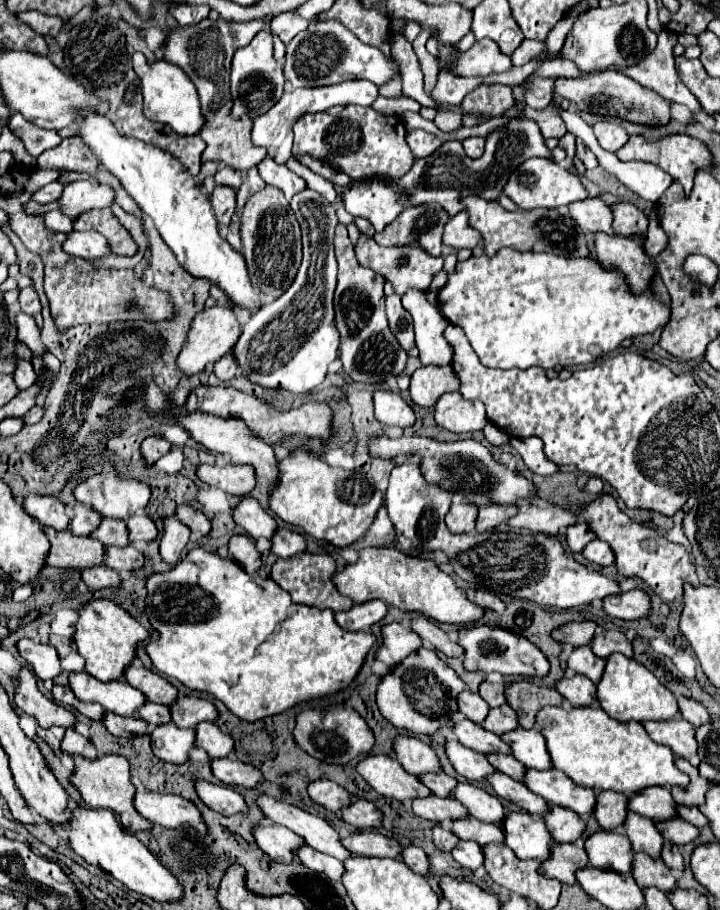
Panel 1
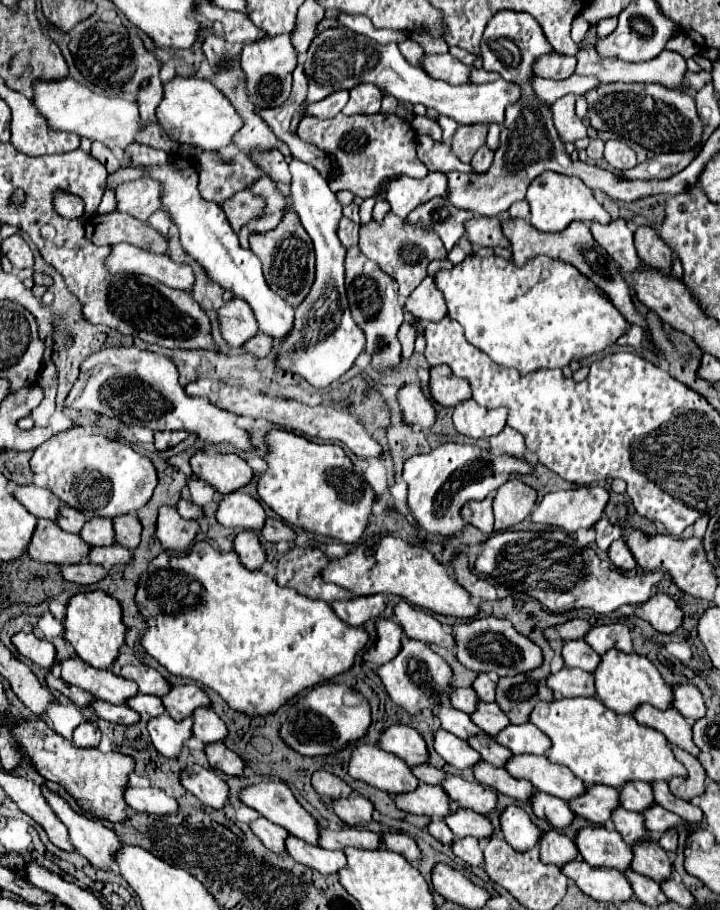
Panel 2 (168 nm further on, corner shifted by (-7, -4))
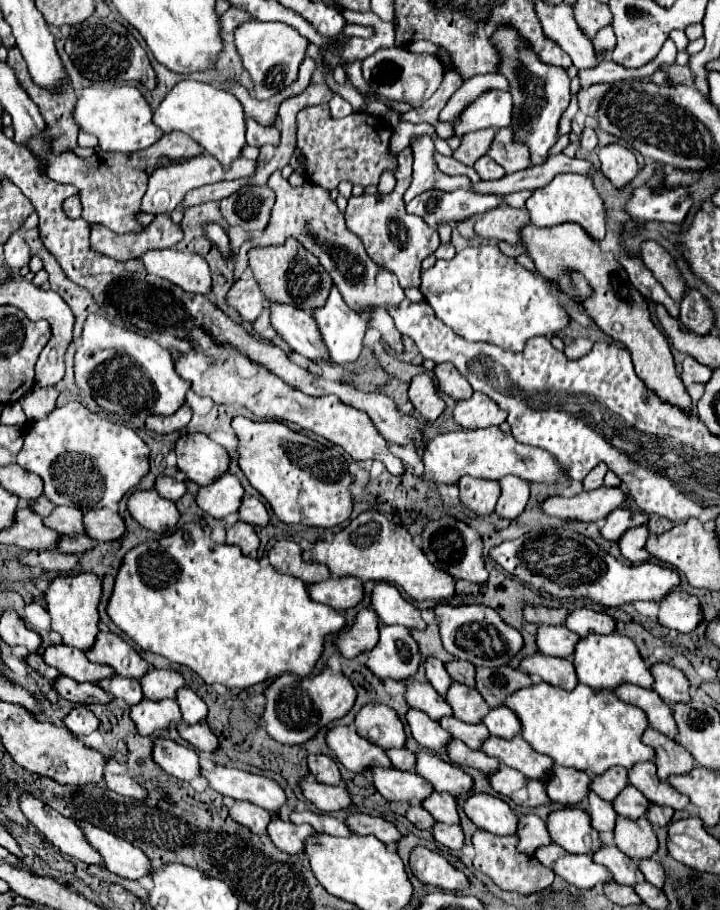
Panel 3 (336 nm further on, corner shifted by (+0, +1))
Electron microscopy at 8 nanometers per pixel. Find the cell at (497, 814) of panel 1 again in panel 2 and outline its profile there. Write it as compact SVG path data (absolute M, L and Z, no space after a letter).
M447 774L441 782L441 788L447 792L451 800L455 800L461 808L471 808L479 814L487 814L495 810L497 792L493 788L483 786L481 782L469 782L461 776Z

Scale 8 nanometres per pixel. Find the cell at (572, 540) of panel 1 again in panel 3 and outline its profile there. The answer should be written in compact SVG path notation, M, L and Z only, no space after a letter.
M614 509L614 511L606 517L606 523L604 523L604 527L600 529L600 535L602 535L606 541L618 541L626 529L644 525L646 521L648 521L648 515L644 515L644 513L638 513L638 511L632 513L632 511L628 511L628 509Z

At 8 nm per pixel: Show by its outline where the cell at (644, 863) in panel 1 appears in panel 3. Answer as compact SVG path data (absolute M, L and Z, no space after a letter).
M618 817L614 829L614 845L634 861L650 859L658 849L656 833L646 817L638 821Z

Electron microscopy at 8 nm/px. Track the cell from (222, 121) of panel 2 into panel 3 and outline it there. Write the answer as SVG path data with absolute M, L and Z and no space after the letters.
M188 79L176 83L154 111L154 123L164 133L172 133L172 131L186 133L204 149L204 153L220 159L224 167L230 165L244 147L246 125L244 125L244 113L240 101L234 95L226 93L224 89L212 87L210 83L188 81Z

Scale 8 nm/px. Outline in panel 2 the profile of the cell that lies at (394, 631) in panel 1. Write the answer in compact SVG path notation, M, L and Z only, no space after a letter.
M379 618L375 622L375 628L377 628L377 642L363 652L363 660L381 666L387 660L395 658L395 654L399 654L403 630L399 630L397 622L387 618Z

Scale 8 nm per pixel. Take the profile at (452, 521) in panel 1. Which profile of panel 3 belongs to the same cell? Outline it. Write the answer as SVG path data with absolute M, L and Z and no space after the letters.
M462 477L458 481L458 489L460 489L460 503L476 515L490 515L500 497L498 481Z

